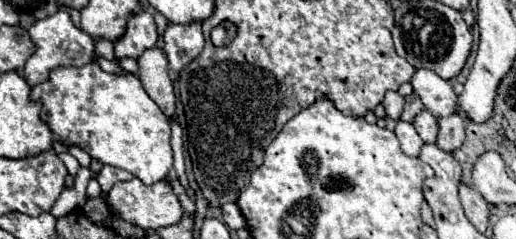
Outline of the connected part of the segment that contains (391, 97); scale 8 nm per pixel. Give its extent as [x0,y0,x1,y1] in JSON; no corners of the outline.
[382,92,404,120]

